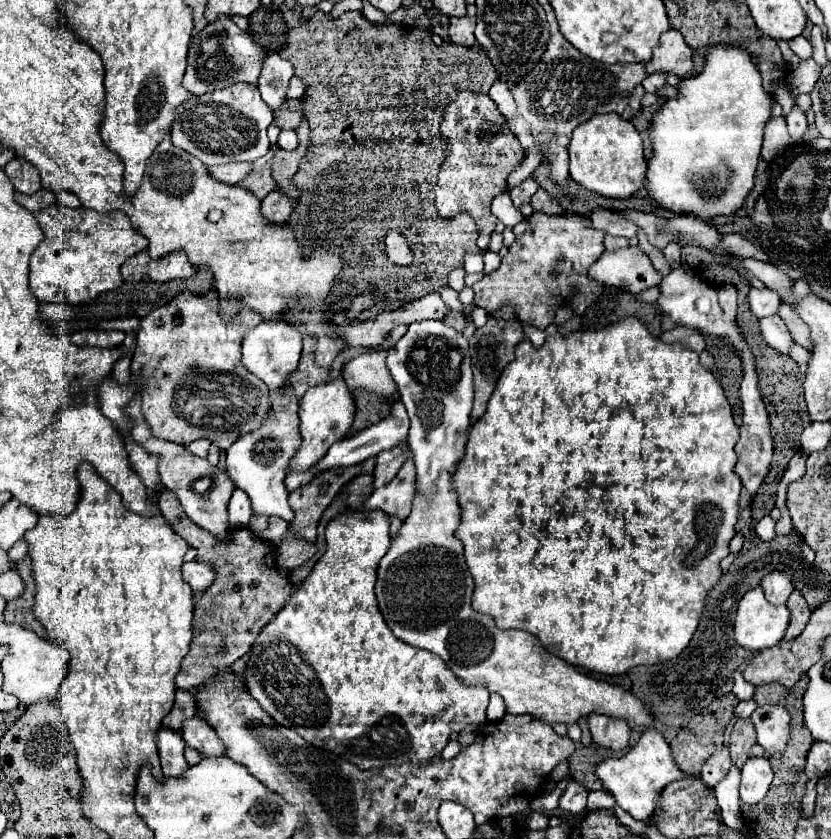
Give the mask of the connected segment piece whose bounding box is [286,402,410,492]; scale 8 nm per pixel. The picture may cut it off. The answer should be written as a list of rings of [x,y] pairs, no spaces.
[[[394,402],[392,414],[390,414],[388,418],[384,418],[382,422],[378,422],[378,424],[374,424],[374,426],[370,426],[370,428],[366,428],[366,430],[354,434],[354,436],[348,436],[348,438],[338,440],[334,446],[328,448],[326,456],[324,456],[318,464],[314,464],[312,468],[308,468],[308,470],[304,470],[304,472],[296,472],[296,474],[290,472],[290,474],[286,476],[286,488],[288,488],[288,492],[298,490],[298,486],[306,486],[306,484],[308,484],[314,476],[318,476],[320,472],[326,472],[326,470],[336,468],[336,466],[354,466],[354,464],[364,462],[364,460],[370,458],[370,456],[380,454],[382,450],[394,448],[396,444],[400,444],[402,440],[406,440],[408,426],[410,426],[410,420],[408,420],[408,414],[406,414],[406,410],[404,410],[404,404],[402,404],[402,402]]]

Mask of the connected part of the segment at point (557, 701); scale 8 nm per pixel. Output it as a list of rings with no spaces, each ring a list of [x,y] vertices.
[[[442,472],[438,478],[438,494],[432,500],[424,500],[422,496],[414,498],[412,512],[404,520],[400,532],[392,540],[390,550],[378,564],[378,582],[376,582],[376,598],[380,612],[394,632],[396,638],[404,640],[410,646],[430,650],[438,654],[448,668],[456,672],[466,684],[486,684],[490,692],[498,692],[504,702],[506,710],[512,714],[532,714],[534,718],[540,718],[542,722],[556,724],[556,722],[578,722],[580,716],[588,716],[590,712],[596,714],[608,714],[616,718],[624,718],[628,722],[634,722],[638,726],[650,726],[652,718],[646,710],[644,702],[632,696],[630,692],[622,690],[620,686],[608,684],[604,680],[594,680],[586,674],[580,674],[574,666],[560,660],[558,656],[548,654],[536,636],[524,630],[500,630],[492,616],[480,614],[472,608],[470,598],[474,590],[472,574],[464,560],[462,544],[456,540],[454,532],[460,524],[460,506],[458,496],[452,490],[452,478]]]

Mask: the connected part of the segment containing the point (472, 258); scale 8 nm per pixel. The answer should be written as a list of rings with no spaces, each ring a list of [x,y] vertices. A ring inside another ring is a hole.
[[[482,252],[466,256],[464,258],[464,270],[466,272],[482,272]]]

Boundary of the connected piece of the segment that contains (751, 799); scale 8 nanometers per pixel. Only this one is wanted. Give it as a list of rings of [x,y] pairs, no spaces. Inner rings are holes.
[[[750,758],[742,766],[742,784],[740,784],[740,800],[746,804],[758,804],[770,784],[772,784],[774,772],[770,768],[768,758]]]

